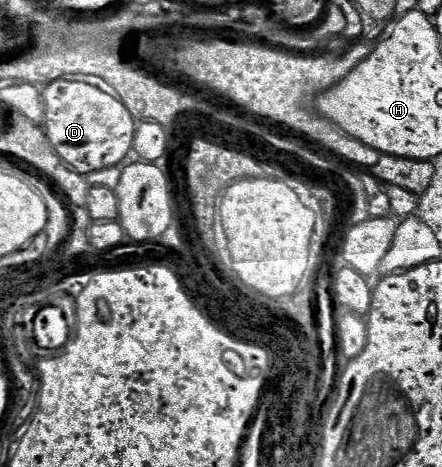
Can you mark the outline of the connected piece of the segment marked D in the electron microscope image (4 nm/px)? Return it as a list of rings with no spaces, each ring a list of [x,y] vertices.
[[[60,79],[46,84],[43,96],[46,133],[56,154],[68,166],[89,175],[98,170],[119,168],[129,161],[133,155],[138,121],[115,95],[93,81]]]

